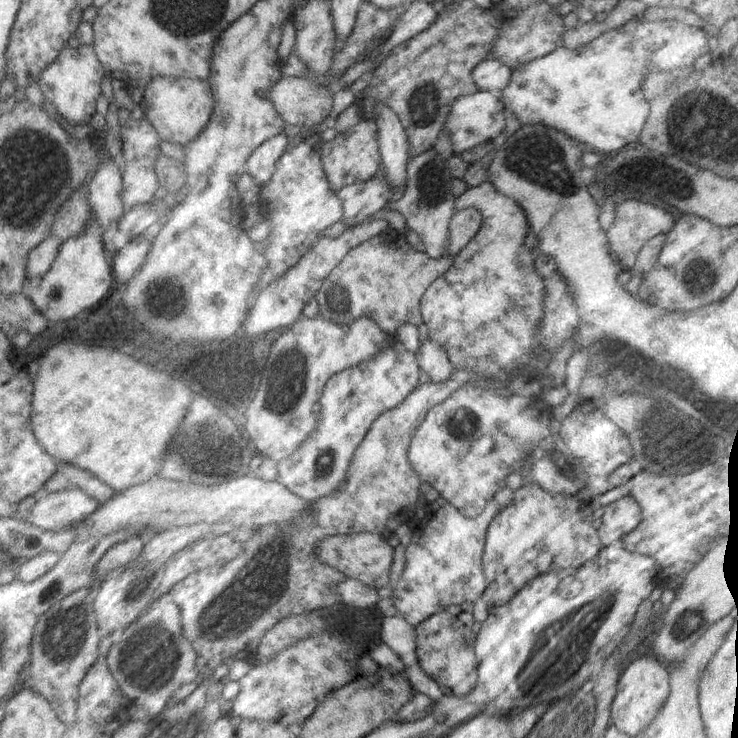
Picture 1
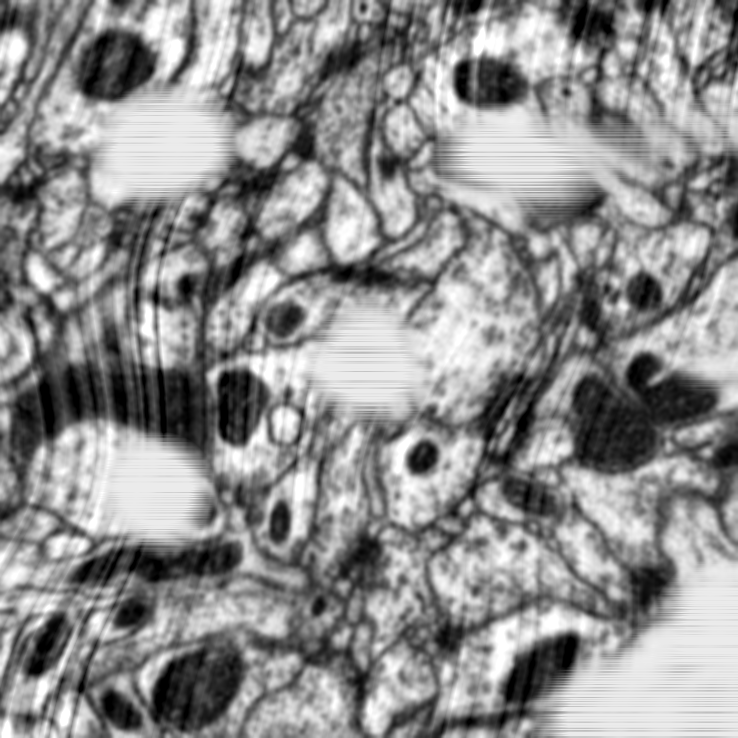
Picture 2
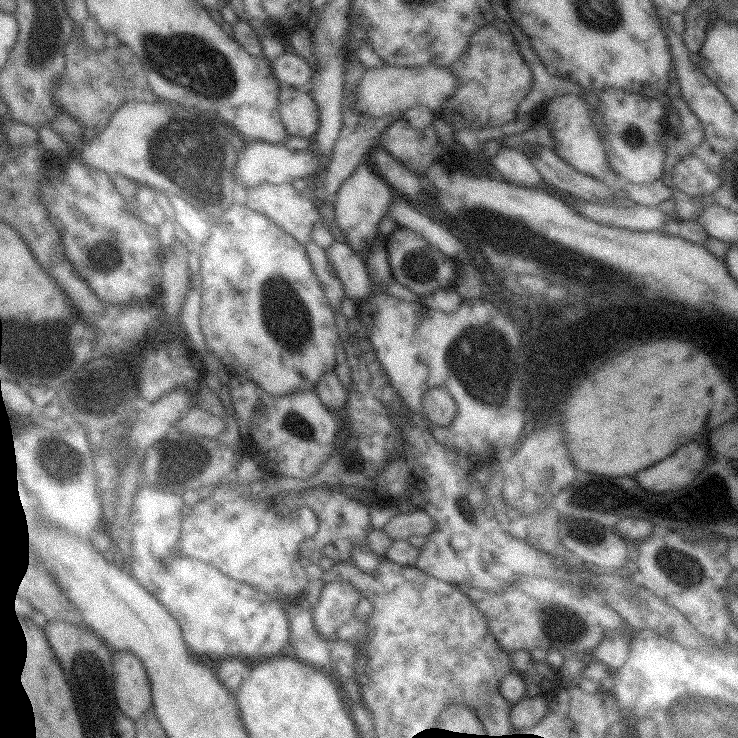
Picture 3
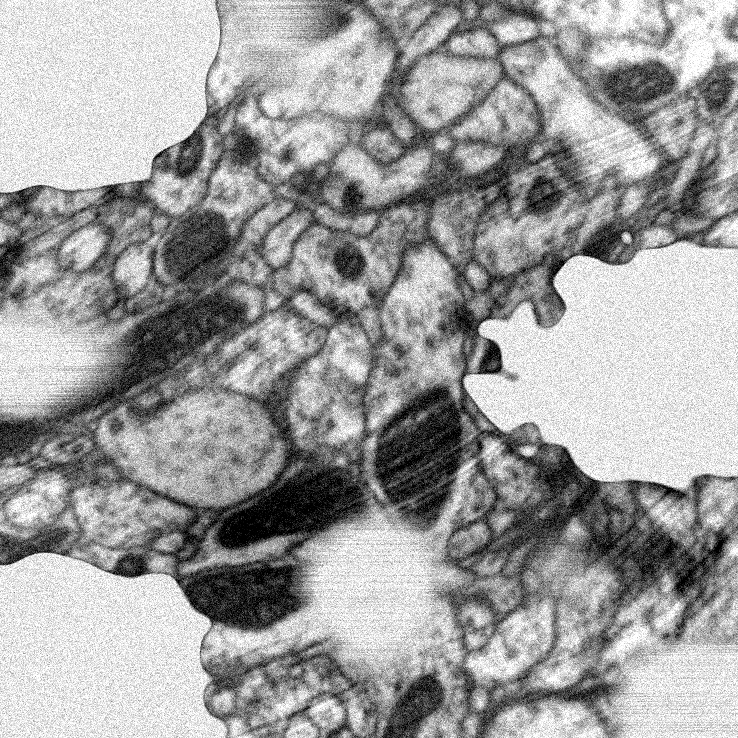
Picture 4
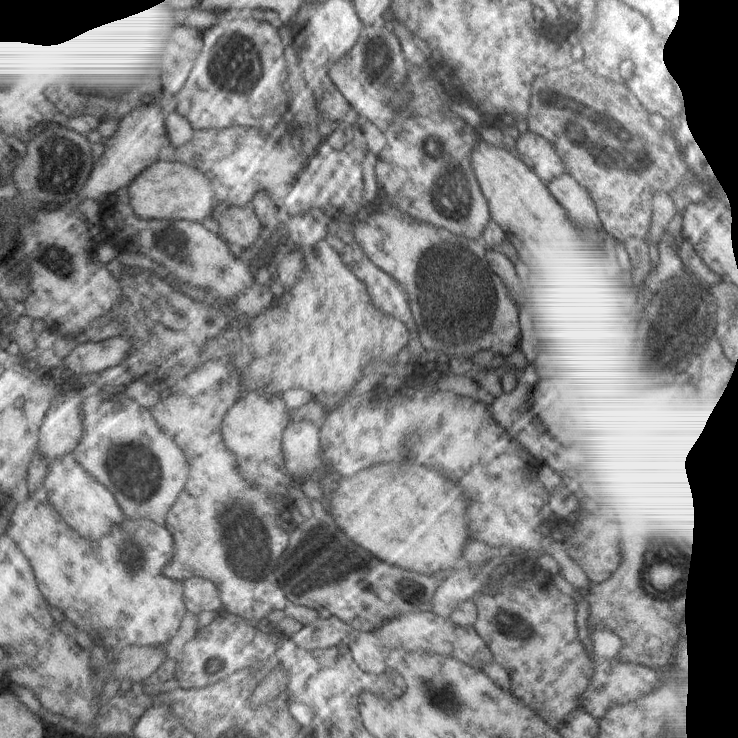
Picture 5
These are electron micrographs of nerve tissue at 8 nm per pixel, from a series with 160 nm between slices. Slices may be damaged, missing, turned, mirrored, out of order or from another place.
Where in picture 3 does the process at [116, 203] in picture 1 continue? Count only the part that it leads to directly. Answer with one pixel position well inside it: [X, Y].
[645, 219]

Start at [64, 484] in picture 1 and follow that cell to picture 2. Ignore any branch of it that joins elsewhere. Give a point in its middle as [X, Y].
[26, 523]

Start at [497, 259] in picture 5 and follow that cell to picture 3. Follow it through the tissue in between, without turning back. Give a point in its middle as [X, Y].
[720, 224]

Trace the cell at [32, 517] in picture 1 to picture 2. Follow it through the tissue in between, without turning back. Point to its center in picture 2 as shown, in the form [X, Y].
[65, 544]

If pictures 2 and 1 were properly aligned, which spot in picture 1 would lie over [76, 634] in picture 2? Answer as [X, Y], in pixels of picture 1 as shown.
[110, 602]

